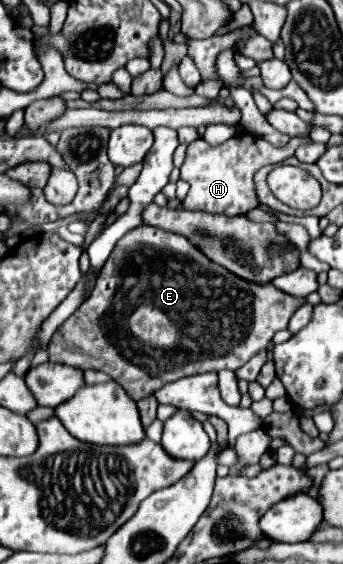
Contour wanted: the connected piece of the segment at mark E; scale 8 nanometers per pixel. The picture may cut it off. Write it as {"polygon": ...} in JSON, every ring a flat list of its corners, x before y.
{"polygon":[[139,225,137,229,131,229,129,233,125,233,117,241,115,249,111,251,107,263,103,265,103,269,99,273,99,279,97,279,97,285,95,285,91,297,87,301,83,301,81,307,53,333,53,339,51,339,49,347,47,347,49,361,63,363,63,365,71,365,71,367,77,367,77,369,99,369,99,371,105,371,109,377,113,377,127,391,127,395,131,399,139,401,143,397,153,395,153,391,157,391,165,383,177,381,181,377,189,377,189,375,197,375,197,373,209,373,209,371,215,371,217,373,221,369,237,371,253,355,257,355,261,349,267,349,267,345,271,343,273,335,289,325,289,319,291,319,293,311,297,311,297,307,301,307,303,303,305,303,305,299,297,299,297,297,285,295,283,291,275,289,273,285,255,285,255,283,249,283,249,281,245,281,245,279,229,273,225,267,209,261,183,235,175,235,175,233,169,233,169,231,151,227,151,225]]}

